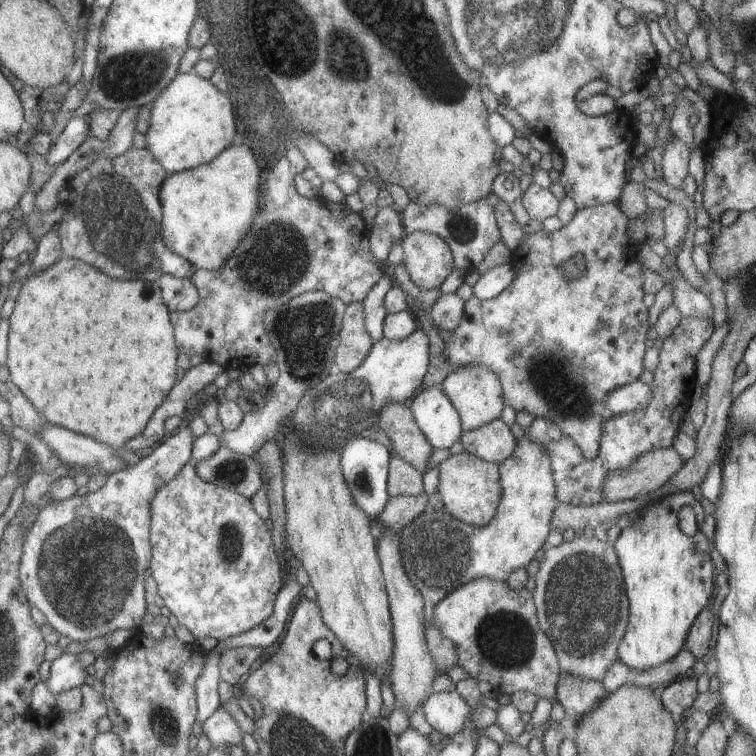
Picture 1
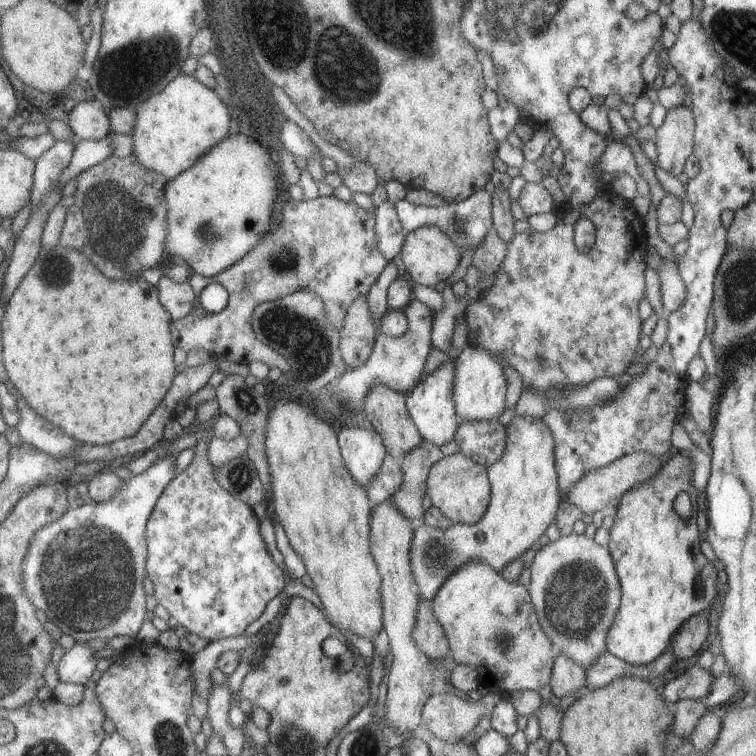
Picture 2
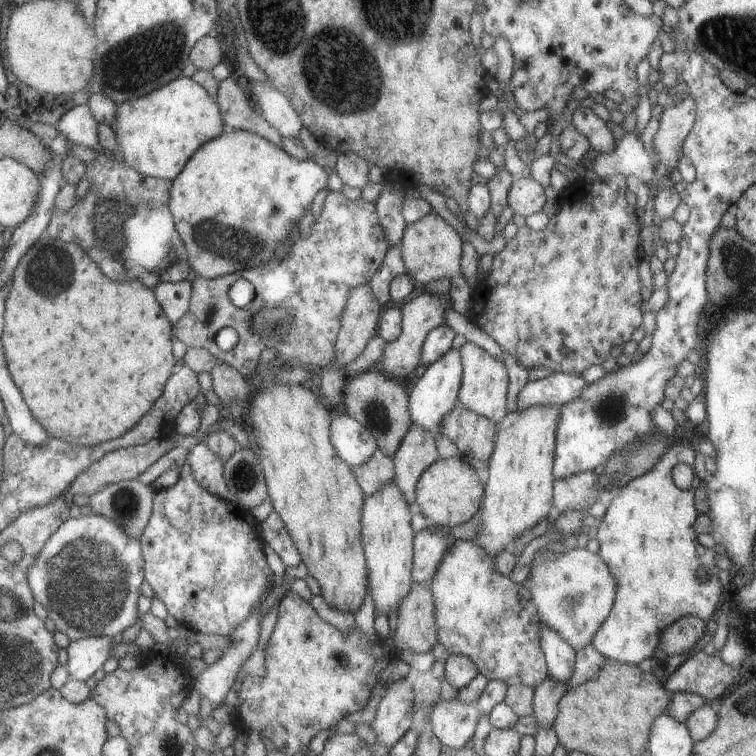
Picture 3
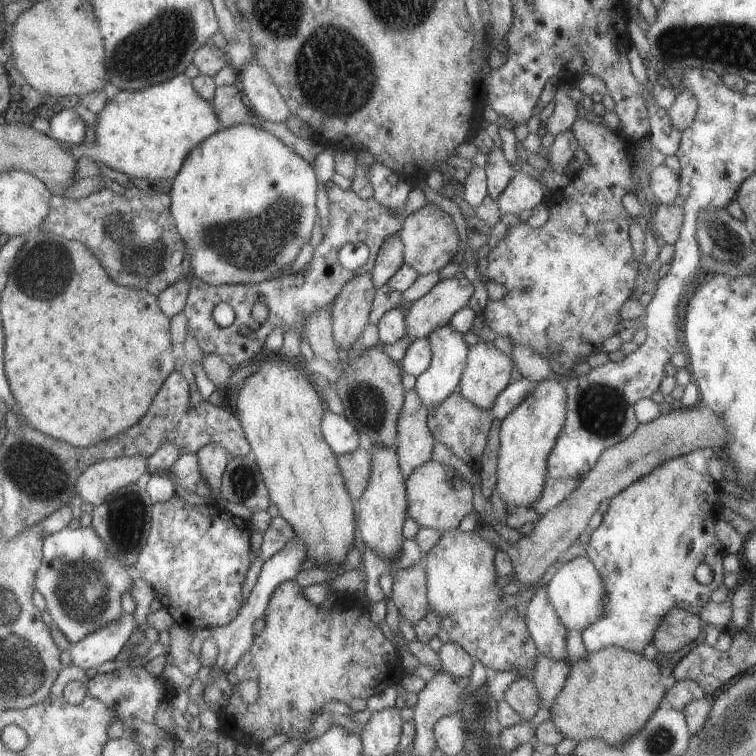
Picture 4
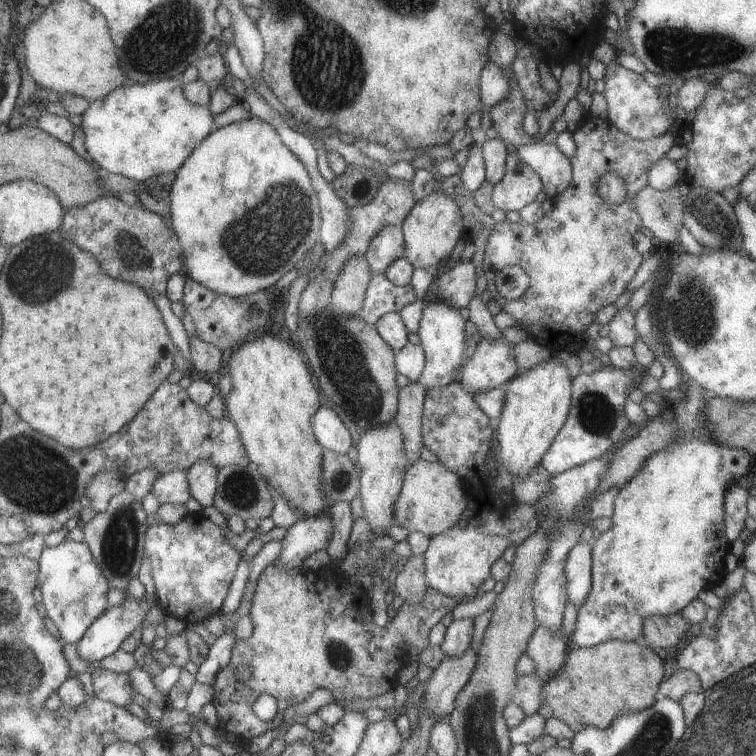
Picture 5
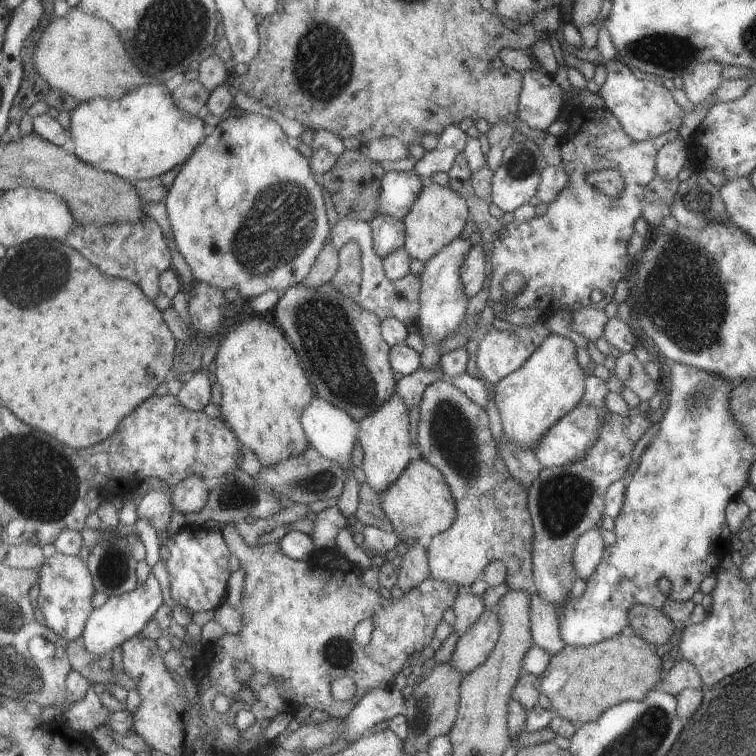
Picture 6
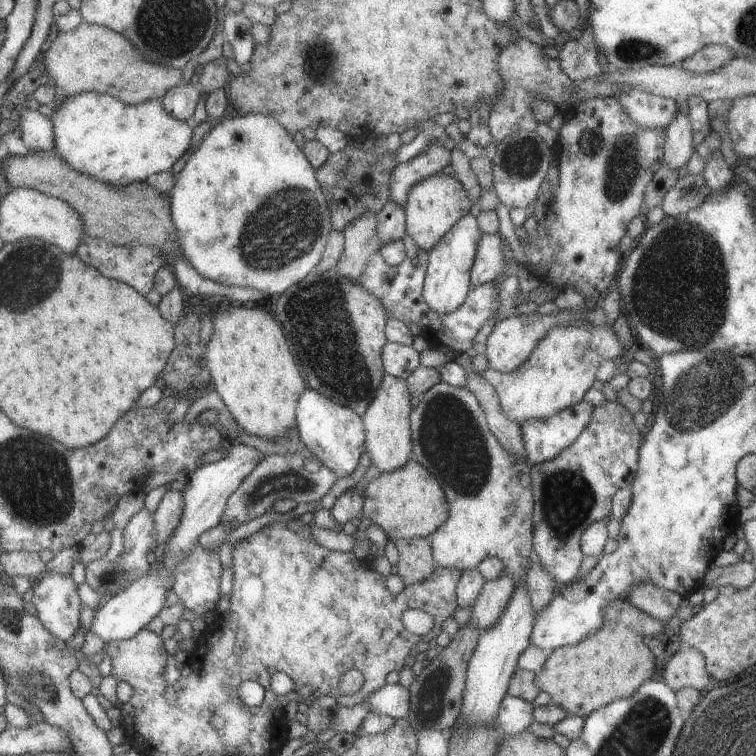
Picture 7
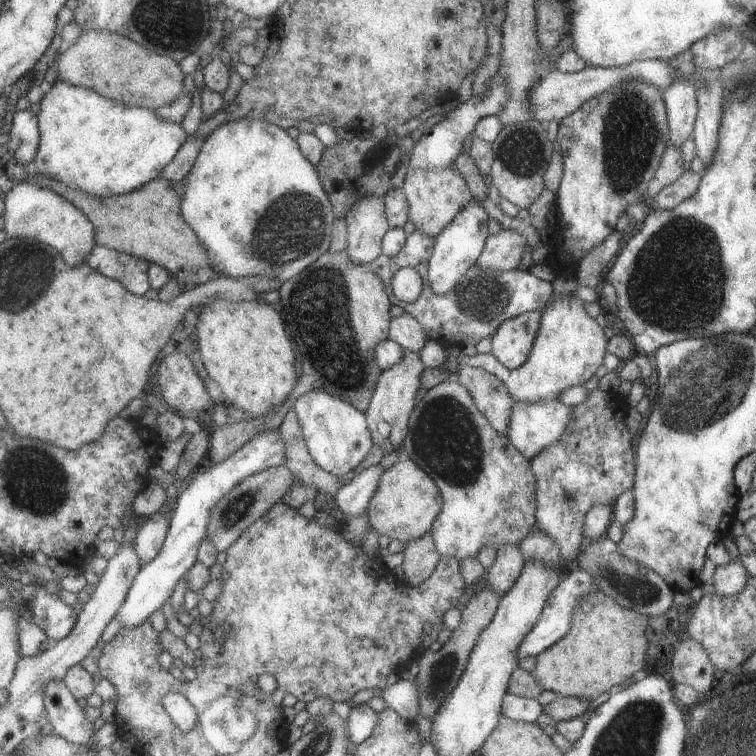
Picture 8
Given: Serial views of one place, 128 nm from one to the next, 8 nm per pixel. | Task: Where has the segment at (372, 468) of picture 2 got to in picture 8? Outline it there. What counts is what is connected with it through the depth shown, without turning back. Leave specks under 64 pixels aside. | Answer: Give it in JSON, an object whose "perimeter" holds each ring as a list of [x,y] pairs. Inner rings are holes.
{"perimeter":[[[311,390],[299,396],[293,408],[309,453],[322,470],[342,477],[368,456],[373,438],[366,415],[347,400],[324,390]]]}

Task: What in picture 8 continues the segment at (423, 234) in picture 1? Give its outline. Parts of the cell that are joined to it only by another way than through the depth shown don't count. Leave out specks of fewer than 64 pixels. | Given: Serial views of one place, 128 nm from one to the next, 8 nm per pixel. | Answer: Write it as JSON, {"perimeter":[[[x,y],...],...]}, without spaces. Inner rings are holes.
{"perimeter":[[[457,168],[412,169],[406,173],[402,187],[409,204],[409,220],[414,223],[416,231],[428,236],[436,237],[454,220],[461,208],[476,200]]]}

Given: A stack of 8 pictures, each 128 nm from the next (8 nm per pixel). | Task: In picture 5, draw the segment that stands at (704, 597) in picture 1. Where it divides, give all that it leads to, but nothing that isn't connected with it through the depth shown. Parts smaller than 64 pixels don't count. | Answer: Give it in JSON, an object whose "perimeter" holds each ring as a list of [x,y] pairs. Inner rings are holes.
{"perimeter":[[[684,378],[682,388],[685,397],[668,406],[678,428],[675,439],[669,447],[652,453],[642,468],[620,488],[614,499],[612,526],[598,540],[592,540],[592,588],[579,606],[570,638],[572,646],[595,647],[610,639],[635,641],[643,634],[643,618],[679,613],[702,590],[713,589],[725,580],[724,559],[731,552],[731,542],[724,533],[724,496],[731,486],[738,485],[738,478],[750,477],[750,462],[754,456],[747,450],[712,438],[705,411],[711,398],[690,378]]]}

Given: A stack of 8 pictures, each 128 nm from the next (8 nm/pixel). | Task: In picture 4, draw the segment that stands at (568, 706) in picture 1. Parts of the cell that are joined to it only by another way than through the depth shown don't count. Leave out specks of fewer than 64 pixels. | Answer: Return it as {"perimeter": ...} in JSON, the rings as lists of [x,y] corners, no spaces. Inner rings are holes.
{"perimeter":[[[546,585],[536,590],[523,612],[528,632],[539,652],[556,660],[567,660],[567,628],[560,622],[558,613],[548,598]]]}

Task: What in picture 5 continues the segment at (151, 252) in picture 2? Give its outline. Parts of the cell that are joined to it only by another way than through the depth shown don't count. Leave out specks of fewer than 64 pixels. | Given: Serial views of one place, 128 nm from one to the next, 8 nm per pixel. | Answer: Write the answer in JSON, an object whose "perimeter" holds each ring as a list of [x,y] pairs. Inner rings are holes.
{"perimeter":[[[114,194],[108,195],[107,197],[99,198],[94,202],[85,204],[83,207],[78,207],[78,208],[65,207],[63,211],[64,211],[64,216],[63,216],[62,226],[59,228],[58,232],[60,232],[61,236],[64,237],[64,240],[69,240],[70,242],[77,244],[82,250],[92,253],[94,255],[94,258],[96,258],[98,264],[102,266],[102,270],[106,272],[106,274],[109,274],[111,277],[129,283],[139,284],[146,291],[146,294],[156,303],[158,310],[160,310],[162,318],[166,323],[168,332],[172,337],[173,343],[176,344],[178,350],[182,351],[182,354],[191,362],[191,368],[193,371],[191,375],[192,376],[197,375],[196,372],[194,372],[194,364],[193,361],[191,360],[191,352],[189,349],[189,336],[187,335],[186,329],[184,328],[182,321],[178,317],[176,317],[174,313],[172,313],[172,310],[170,309],[171,300],[168,298],[168,295],[166,294],[168,277],[170,275],[173,275],[174,273],[178,273],[178,270],[182,270],[182,265],[184,265],[182,247],[180,247],[180,242],[178,241],[178,238],[176,236],[176,233],[174,233],[173,228],[171,229],[168,228],[168,226],[164,224],[162,218],[158,216],[158,214],[154,214],[149,209],[146,209],[146,207],[144,207],[143,205],[134,205],[133,207],[129,206],[128,204],[124,203],[122,199],[114,196]]]}

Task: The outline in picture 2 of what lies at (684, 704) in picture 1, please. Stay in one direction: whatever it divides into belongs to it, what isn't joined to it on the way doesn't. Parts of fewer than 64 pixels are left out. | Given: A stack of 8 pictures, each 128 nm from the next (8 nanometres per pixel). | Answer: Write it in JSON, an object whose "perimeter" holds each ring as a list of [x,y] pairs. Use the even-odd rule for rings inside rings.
{"perimeter":[[[700,663],[694,664],[684,674],[664,685],[663,697],[671,712],[675,712],[674,704],[680,699],[705,700],[715,681],[710,669],[703,668]]]}

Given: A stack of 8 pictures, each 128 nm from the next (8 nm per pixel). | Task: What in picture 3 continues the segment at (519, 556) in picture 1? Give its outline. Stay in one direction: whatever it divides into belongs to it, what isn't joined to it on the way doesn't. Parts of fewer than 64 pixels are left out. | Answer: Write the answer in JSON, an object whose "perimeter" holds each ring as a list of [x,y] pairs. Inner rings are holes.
{"perimeter":[[[532,405],[508,412],[498,423],[495,449],[488,467],[486,498],[476,516],[481,520],[481,531],[474,538],[494,560],[497,552],[512,549],[514,538],[522,537],[538,522],[556,513],[553,509],[553,482],[556,479],[553,464],[561,408],[558,405]],[[428,528],[415,534],[413,571],[411,572],[414,581],[430,583],[433,572],[436,572],[438,564],[442,560],[445,548],[451,542],[452,540],[449,538],[433,534]]]}

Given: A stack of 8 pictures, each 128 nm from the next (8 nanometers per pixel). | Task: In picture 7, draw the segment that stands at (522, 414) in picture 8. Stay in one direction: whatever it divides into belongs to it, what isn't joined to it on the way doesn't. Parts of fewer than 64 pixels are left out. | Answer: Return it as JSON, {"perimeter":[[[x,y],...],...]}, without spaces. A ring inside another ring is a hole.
{"perimeter":[[[582,400],[548,418],[522,422],[521,435],[527,461],[535,465],[558,456],[584,430],[593,408]]]}

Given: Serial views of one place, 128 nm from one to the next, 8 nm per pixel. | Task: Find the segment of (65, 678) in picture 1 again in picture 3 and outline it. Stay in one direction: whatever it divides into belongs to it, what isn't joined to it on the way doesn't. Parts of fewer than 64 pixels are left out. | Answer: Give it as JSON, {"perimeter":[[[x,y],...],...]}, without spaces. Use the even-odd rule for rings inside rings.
{"perimeter":[[[119,636],[88,637],[71,641],[67,647],[69,656],[66,668],[72,678],[86,681],[110,656],[112,656],[112,644],[120,642]]]}

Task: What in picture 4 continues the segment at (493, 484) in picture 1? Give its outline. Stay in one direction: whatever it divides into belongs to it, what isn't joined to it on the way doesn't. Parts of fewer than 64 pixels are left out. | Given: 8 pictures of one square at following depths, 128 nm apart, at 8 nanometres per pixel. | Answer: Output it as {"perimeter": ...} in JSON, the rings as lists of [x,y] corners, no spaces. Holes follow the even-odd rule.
{"perimeter":[[[432,460],[417,466],[405,480],[407,516],[420,527],[434,528],[443,534],[456,531],[460,522],[474,510],[472,486],[455,468]]]}

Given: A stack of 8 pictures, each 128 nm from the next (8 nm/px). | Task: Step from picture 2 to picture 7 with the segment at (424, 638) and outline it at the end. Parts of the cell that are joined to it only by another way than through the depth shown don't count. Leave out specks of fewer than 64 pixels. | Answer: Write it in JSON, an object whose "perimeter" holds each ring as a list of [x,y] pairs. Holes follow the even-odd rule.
{"perimeter":[[[414,537],[411,539],[396,538],[390,539],[394,541],[397,549],[399,550],[399,563],[398,563],[398,575],[401,576],[405,586],[422,582],[426,580],[434,569],[436,568],[435,558],[433,557],[432,545],[429,541],[429,537]]]}

